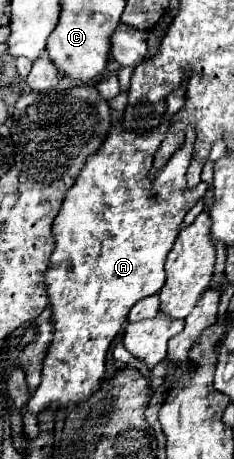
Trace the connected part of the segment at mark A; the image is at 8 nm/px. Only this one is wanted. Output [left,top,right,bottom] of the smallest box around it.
[23,117,207,439]

